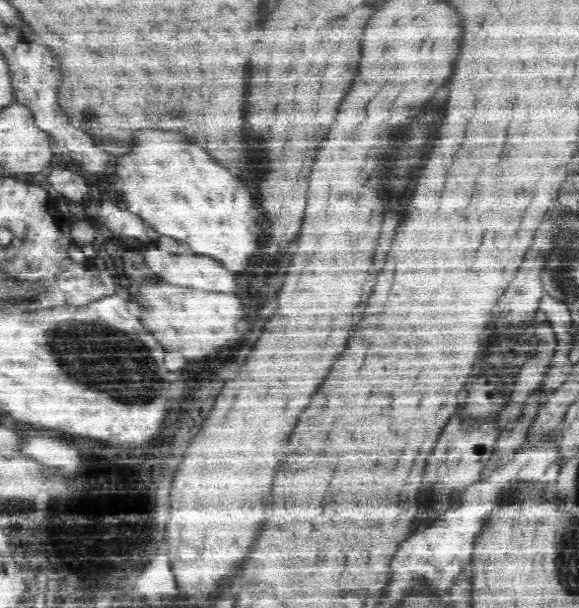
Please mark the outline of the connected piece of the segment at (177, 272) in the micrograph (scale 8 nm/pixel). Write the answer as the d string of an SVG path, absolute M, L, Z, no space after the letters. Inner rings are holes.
M148 248L144 256L148 268L172 284L194 286L212 292L230 292L238 286L236 274L210 256L178 256L166 254L158 248Z

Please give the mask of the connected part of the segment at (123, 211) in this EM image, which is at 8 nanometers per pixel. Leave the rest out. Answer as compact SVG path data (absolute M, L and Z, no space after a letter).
M103 200L100 210L92 215L92 219L98 219L114 233L119 235L125 234L132 236L136 240L146 238L149 240L152 234L148 234L150 230L146 228L148 224L141 216L138 216L134 211L127 206L116 204L114 200Z

